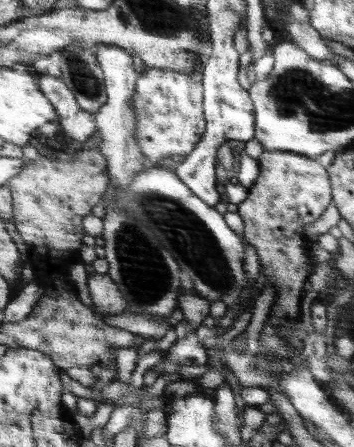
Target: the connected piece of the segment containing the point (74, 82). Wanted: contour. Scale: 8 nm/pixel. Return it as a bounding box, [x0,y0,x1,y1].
[60,43,107,114]

